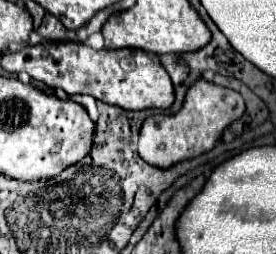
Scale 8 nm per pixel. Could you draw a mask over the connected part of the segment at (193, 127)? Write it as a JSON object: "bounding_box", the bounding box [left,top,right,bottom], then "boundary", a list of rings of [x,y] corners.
{"bounding_box":[139,80,245,168],"boundary":[[[197,80],[187,96],[185,96],[185,104],[183,108],[173,114],[173,116],[149,116],[141,128],[139,134],[139,156],[157,168],[171,168],[175,166],[175,162],[183,162],[183,160],[191,160],[195,156],[201,156],[209,150],[215,148],[215,144],[219,142],[223,130],[239,120],[245,114],[245,104],[241,94],[237,94],[235,90],[229,88],[221,88],[217,84],[205,82],[205,80]]]}

